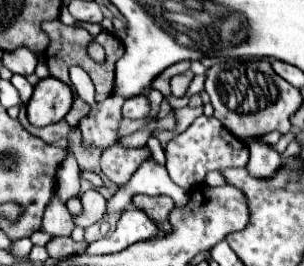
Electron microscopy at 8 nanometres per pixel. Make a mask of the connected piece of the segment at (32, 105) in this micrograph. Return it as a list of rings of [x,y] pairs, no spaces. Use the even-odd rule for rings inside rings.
[[[55,77],[41,79],[35,85],[33,97],[27,103],[27,117],[31,125],[45,127],[61,121],[73,103],[73,91],[69,85]]]

